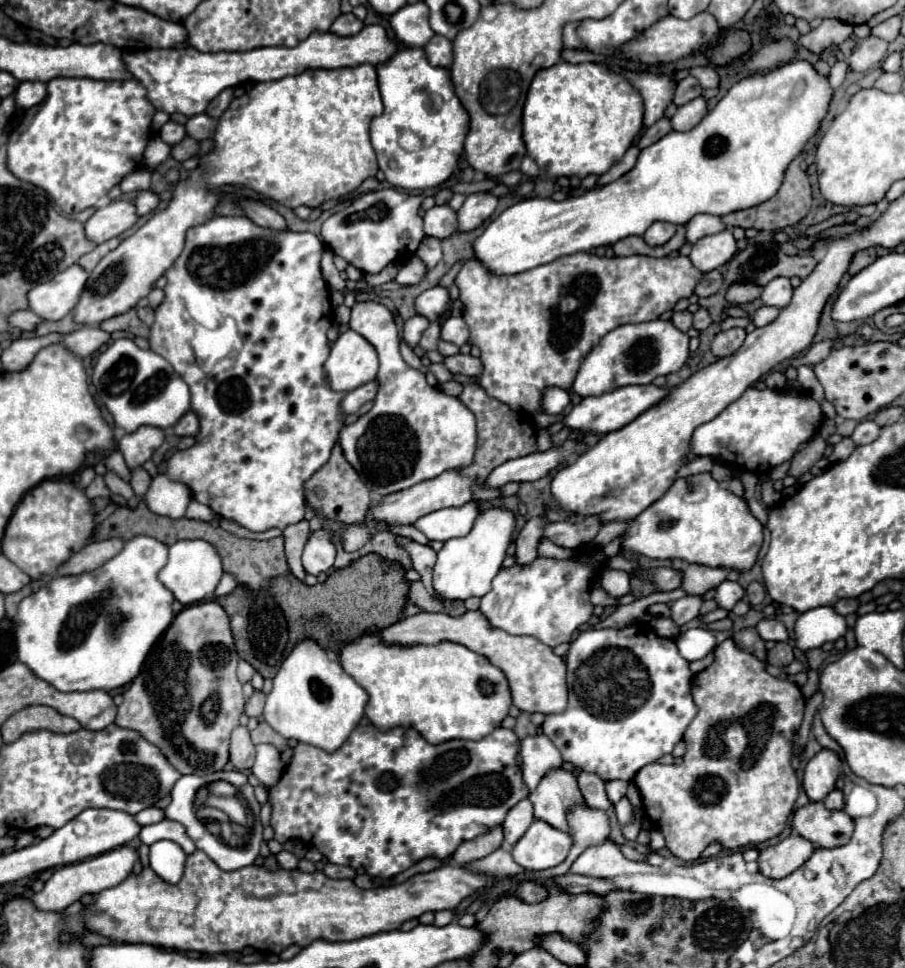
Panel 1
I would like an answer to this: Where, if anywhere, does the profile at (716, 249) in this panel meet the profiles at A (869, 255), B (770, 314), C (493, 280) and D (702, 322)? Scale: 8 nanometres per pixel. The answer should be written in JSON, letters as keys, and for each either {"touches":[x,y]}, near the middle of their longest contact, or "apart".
{"A":"apart","B":"apart","C":{"touches":[694,265]},"D":"apart"}

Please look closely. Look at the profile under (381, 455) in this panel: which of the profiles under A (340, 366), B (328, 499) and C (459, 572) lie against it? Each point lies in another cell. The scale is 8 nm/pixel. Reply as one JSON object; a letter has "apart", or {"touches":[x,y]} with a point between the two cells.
{"A":{"touches":[371,344]},"B":{"touches":[354,469]},"C":"apart"}

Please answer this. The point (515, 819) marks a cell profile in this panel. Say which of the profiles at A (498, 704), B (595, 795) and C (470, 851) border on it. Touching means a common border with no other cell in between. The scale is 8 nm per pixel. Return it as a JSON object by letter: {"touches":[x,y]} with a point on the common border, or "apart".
{"A":"apart","B":"apart","C":{"touches":[503,834]}}

